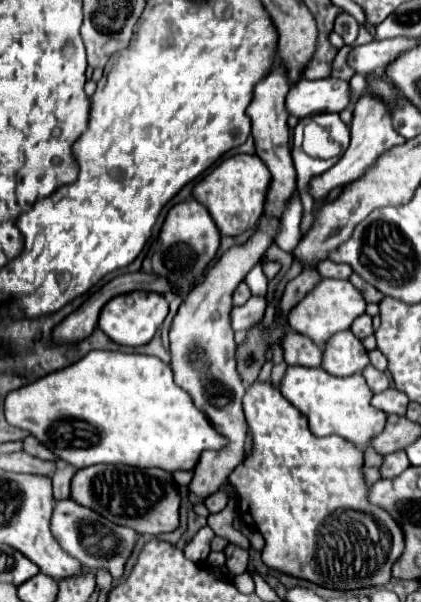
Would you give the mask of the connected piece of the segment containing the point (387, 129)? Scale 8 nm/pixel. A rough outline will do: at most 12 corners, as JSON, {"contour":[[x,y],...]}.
{"contour":[[383,100],[355,102],[351,144],[311,180],[313,198],[357,180],[379,154],[405,142]]}

